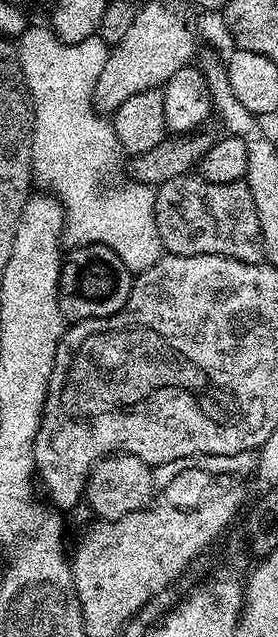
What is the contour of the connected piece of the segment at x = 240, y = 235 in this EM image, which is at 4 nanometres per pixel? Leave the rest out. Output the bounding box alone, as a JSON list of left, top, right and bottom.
[155,177,261,262]

